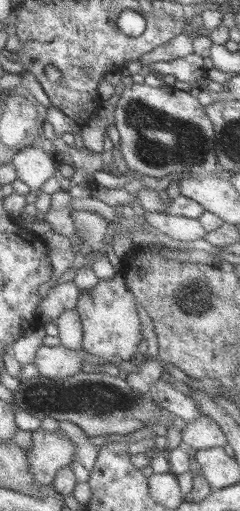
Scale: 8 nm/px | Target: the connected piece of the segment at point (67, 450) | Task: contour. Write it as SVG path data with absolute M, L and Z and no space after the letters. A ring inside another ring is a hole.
M44 429L33 433L33 445L27 450L36 484L52 485L62 469L77 461L76 444L62 429L50 432Z

